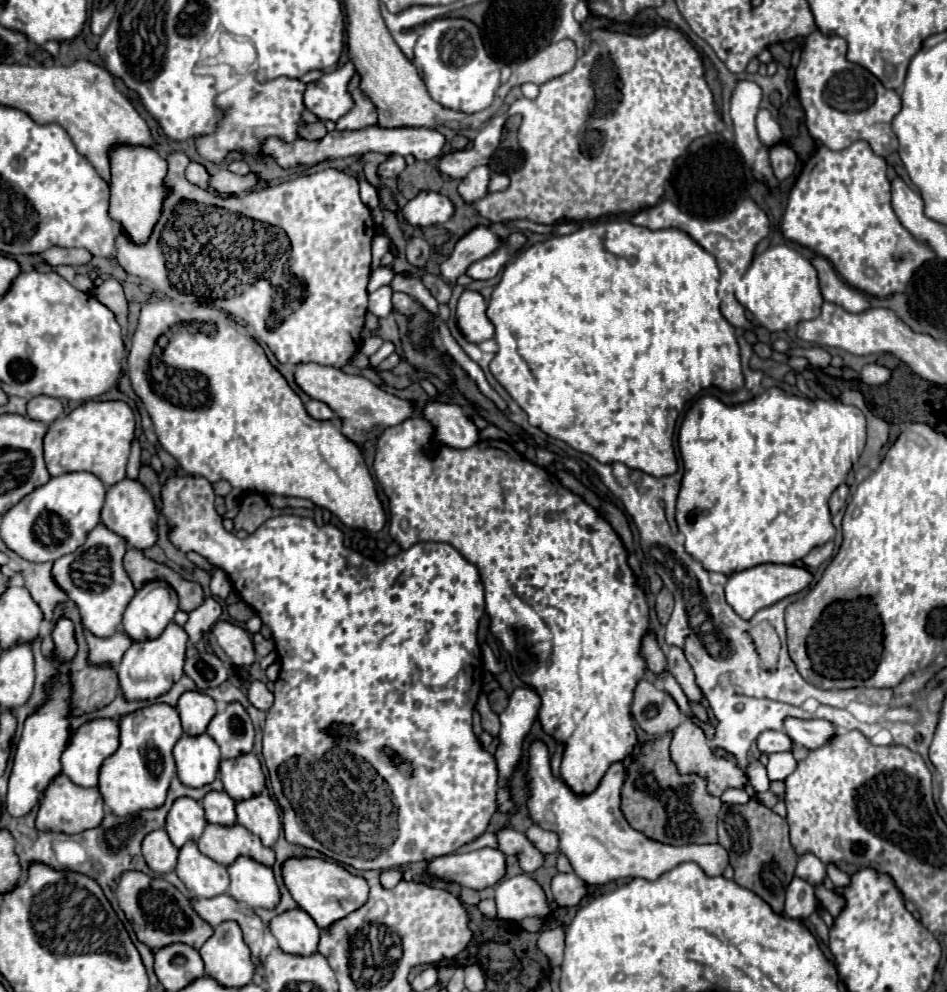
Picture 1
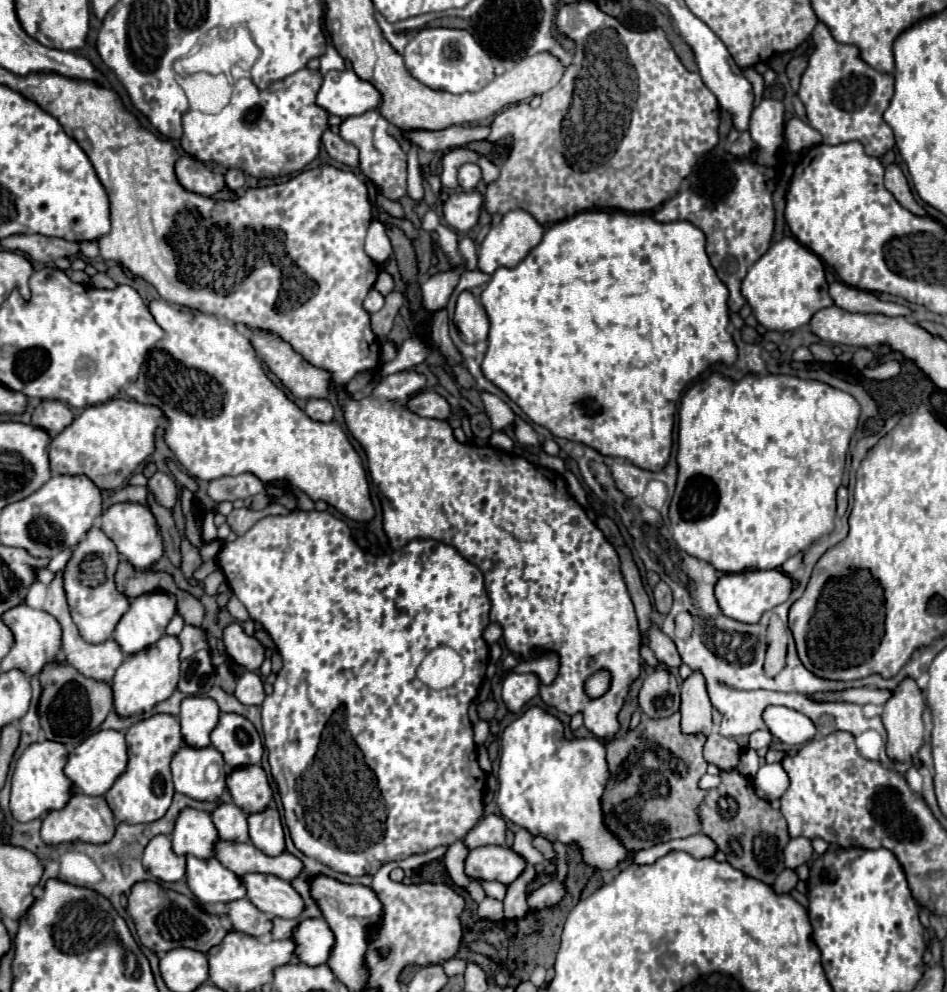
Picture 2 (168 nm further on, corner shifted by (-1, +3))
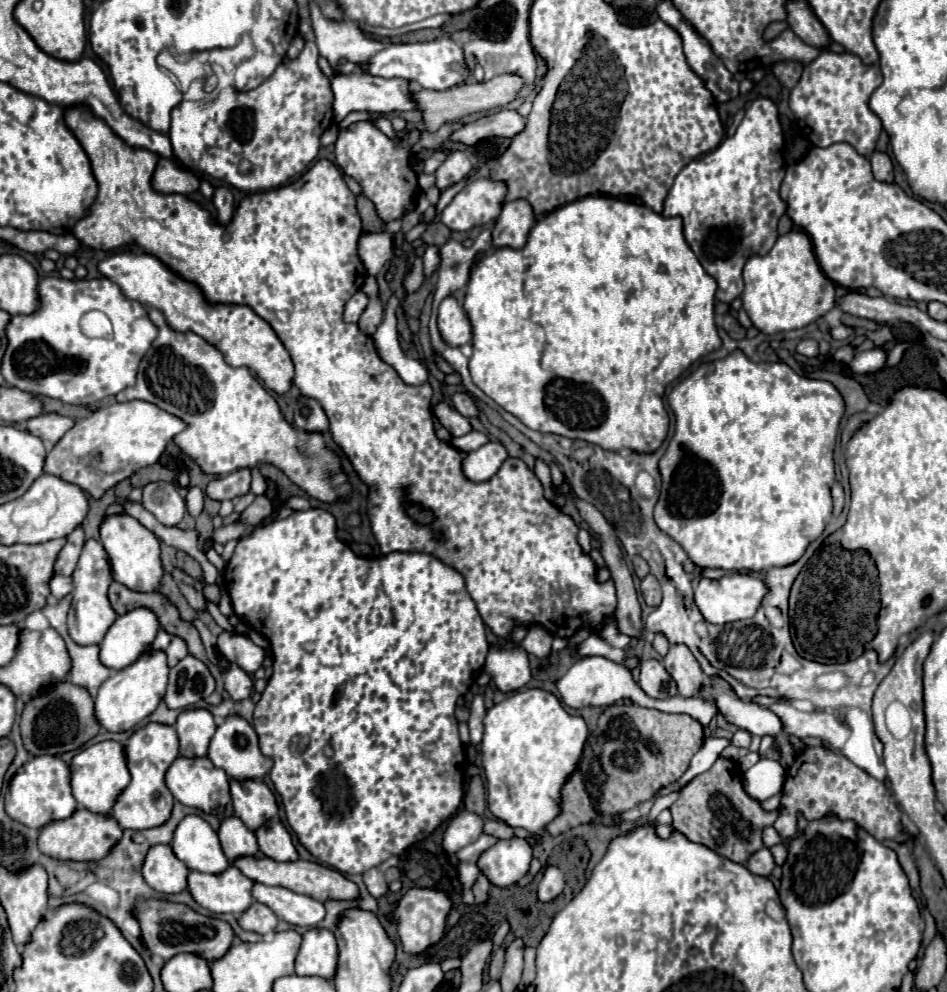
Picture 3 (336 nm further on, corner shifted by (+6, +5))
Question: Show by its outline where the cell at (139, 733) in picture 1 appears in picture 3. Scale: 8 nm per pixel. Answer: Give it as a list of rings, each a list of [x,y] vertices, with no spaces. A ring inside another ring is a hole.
[[[148,723],[128,737],[124,751],[126,751],[126,763],[132,781],[116,799],[116,805],[112,807],[112,817],[120,823],[122,829],[140,831],[140,829],[158,827],[170,817],[174,805],[174,797],[164,785],[164,771],[178,757],[176,729],[164,723]]]

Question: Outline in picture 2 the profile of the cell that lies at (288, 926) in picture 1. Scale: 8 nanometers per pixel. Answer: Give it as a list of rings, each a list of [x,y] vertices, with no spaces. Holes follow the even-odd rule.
[[[305,919],[295,929],[293,941],[297,943],[295,955],[299,961],[309,967],[317,967],[327,963],[335,945],[335,935],[325,919]]]

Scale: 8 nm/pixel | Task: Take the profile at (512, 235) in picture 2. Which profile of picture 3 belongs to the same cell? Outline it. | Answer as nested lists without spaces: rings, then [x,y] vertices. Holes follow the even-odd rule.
[[[518,199],[518,201],[506,203],[492,229],[492,245],[494,247],[508,245],[510,249],[522,249],[534,223],[536,223],[536,217],[528,201]]]

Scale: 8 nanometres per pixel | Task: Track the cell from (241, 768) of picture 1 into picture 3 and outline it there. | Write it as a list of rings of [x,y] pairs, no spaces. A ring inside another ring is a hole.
[[[260,779],[256,781],[230,781],[230,797],[234,805],[234,815],[256,831],[262,823],[278,813],[276,799],[268,785]]]

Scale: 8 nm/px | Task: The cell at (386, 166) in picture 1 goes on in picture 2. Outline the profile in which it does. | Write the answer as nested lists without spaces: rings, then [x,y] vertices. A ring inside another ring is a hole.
[[[367,111],[363,115],[345,119],[341,123],[339,135],[359,149],[359,169],[361,173],[379,187],[383,197],[399,201],[407,191],[407,155],[399,141],[389,135],[389,123],[379,111]]]

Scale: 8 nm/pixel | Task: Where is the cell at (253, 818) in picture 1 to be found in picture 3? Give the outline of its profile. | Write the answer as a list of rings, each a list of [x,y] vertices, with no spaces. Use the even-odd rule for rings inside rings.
[[[278,817],[270,819],[262,827],[258,827],[254,833],[256,833],[256,839],[258,839],[260,851],[266,857],[270,857],[274,861],[294,861],[294,859],[298,859],[298,853],[292,845],[290,833],[286,831],[286,827],[280,823]]]

